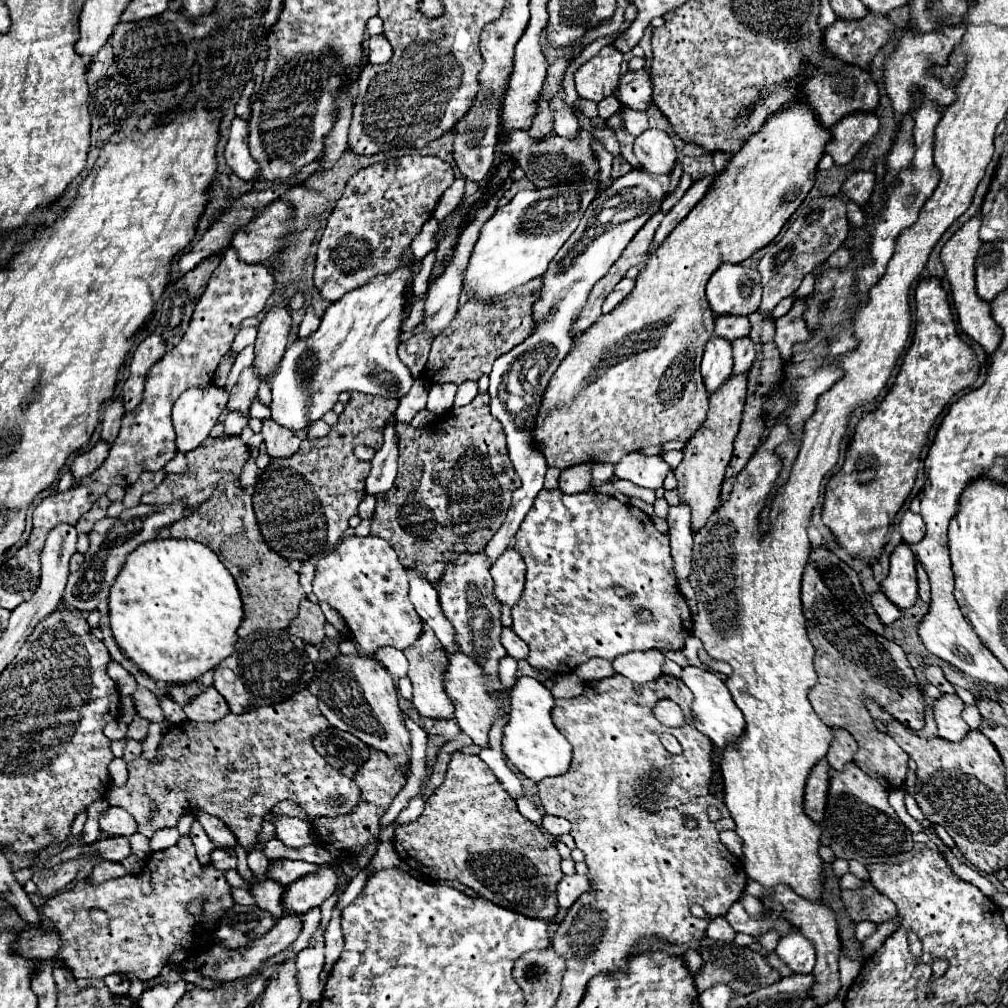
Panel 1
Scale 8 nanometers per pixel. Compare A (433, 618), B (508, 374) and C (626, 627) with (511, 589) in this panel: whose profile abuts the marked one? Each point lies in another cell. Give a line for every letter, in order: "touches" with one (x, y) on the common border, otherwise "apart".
A: apart
B: touches (499, 556)
C: touches (524, 576)

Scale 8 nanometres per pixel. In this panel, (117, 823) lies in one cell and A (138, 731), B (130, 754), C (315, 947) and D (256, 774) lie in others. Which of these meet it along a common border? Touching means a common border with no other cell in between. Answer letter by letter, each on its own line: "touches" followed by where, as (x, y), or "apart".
A: apart
B: apart
C: apart
D: touches (128, 813)

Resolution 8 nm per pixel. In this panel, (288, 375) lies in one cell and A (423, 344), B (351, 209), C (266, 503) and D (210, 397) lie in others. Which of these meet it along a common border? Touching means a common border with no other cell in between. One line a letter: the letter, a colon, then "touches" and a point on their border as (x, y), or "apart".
A: touches (403, 363)
B: touches (366, 282)
C: touches (375, 394)
D: apart

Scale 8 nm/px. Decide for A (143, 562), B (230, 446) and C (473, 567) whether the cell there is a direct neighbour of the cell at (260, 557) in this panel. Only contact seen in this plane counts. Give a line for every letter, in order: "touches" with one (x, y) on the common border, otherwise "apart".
A: touches (227, 568)
B: touches (216, 486)
C: apart

